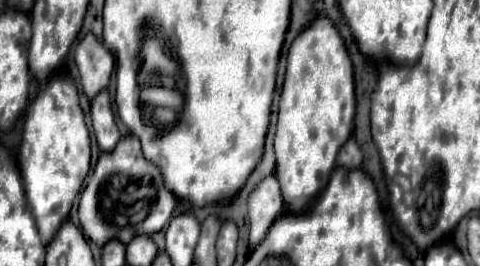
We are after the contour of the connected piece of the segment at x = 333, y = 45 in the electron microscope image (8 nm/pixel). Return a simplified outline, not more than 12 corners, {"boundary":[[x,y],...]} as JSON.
{"boundary":[[318,17],[292,43],[274,137],[290,213],[328,185],[354,71]]}

